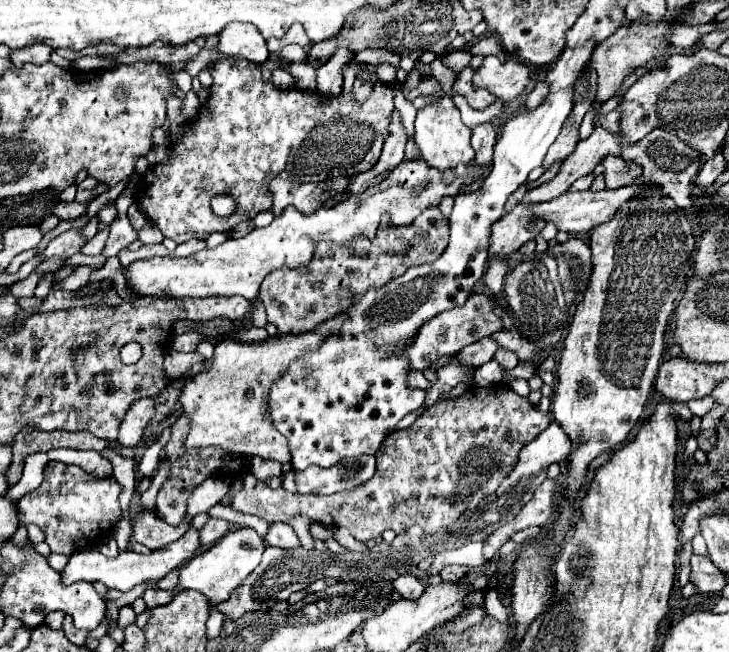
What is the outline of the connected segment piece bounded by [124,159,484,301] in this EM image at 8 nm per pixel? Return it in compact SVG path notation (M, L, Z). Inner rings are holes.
M422 159L402 161L378 185L372 185L358 195L352 195L350 191L330 195L328 201L334 203L320 203L318 209L310 215L304 215L290 205L270 225L254 229L240 239L228 239L214 249L204 249L190 257L152 257L144 261L134 261L130 267L124 269L128 287L136 293L156 297L242 295L254 301L258 297L260 283L268 273L282 267L306 267L312 261L316 245L320 241L332 241L336 245L350 247L352 239L356 237L374 237L380 227L382 215L390 217L390 227L410 225L424 209L438 207L443 197L455 197L463 186L471 184L484 171L475 161L468 165L459 164L455 169L438 173Z

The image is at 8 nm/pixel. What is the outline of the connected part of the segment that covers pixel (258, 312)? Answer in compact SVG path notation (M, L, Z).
M260 299L254 301L254 311L252 311L252 325L254 327L266 327L266 313L264 313L264 307L260 303Z

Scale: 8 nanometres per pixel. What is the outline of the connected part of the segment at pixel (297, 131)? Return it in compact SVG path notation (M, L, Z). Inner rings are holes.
M226 57L218 61L210 73L214 79L210 99L202 105L196 119L188 119L184 123L182 139L170 145L172 163L150 167L142 175L142 183L138 181L134 187L134 203L156 227L160 227L164 237L170 237L176 243L208 239L214 231L232 231L238 223L254 219L256 213L268 209L272 203L272 193L268 189L270 179L282 171L294 173L296 163L298 181L302 183L320 183L340 175L358 175L376 165L384 139L388 137L388 121L394 109L394 95L386 83L376 83L372 97L364 105L358 105L352 95L328 97L322 93L304 93L296 87L278 89L270 81L262 81L258 65L242 57ZM216 195L230 195L234 199L236 211L230 217L218 217L212 211L210 201Z

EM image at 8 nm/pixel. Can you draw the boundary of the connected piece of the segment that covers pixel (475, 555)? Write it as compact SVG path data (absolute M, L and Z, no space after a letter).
M466 543L460 549L448 549L440 551L434 557L432 567L428 569L430 573L440 573L446 565L466 565L466 567L480 567L484 565L486 559L482 555L482 543Z

